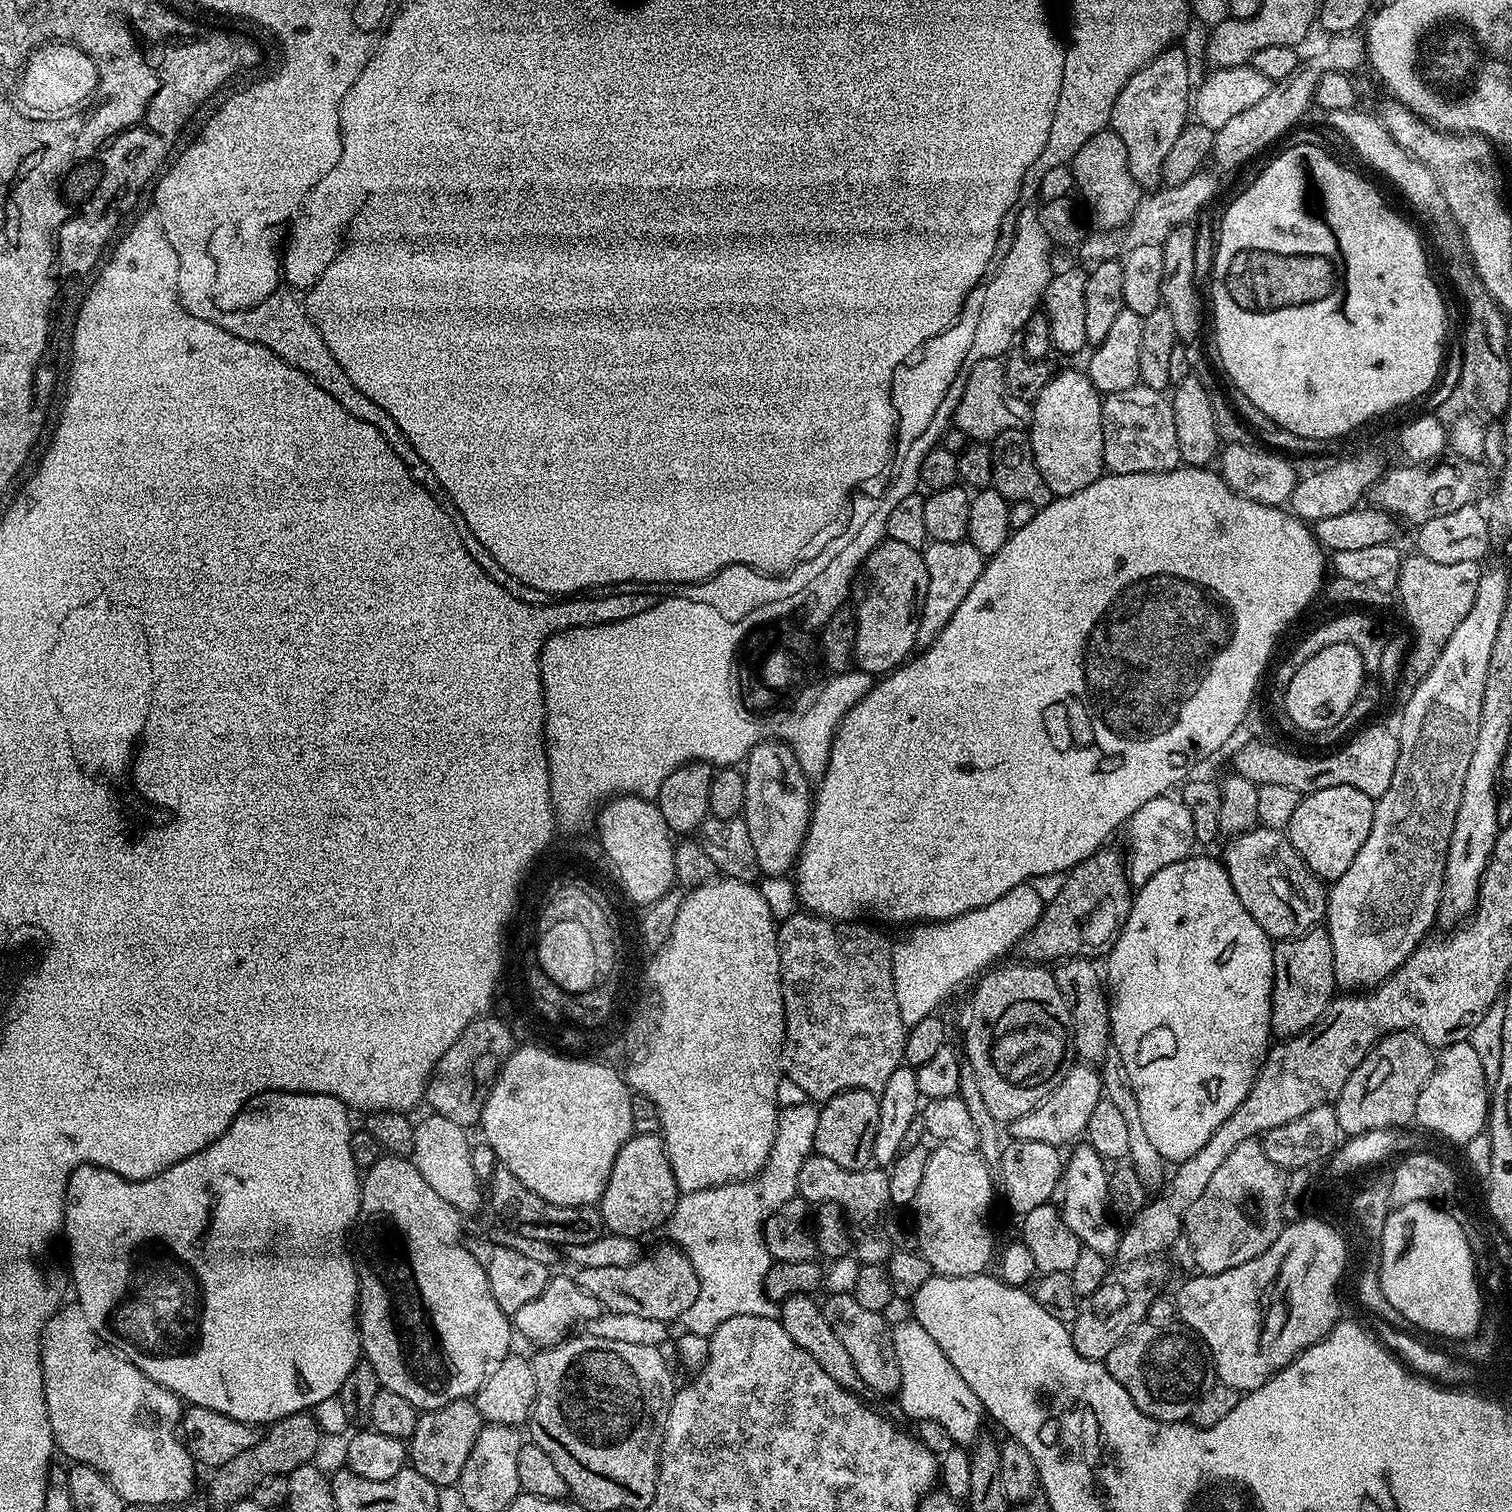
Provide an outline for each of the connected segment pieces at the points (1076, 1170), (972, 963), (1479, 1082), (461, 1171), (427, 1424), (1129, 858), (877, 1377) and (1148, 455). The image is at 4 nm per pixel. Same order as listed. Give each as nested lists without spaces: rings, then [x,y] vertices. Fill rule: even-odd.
[[[1087,1142],[1077,1143],[1072,1150],[1072,1157],[1067,1157],[1062,1173],[1064,1221],[1066,1226],[1070,1226],[1070,1230],[1074,1230],[1074,1234],[1080,1239],[1083,1247],[1097,1251],[1105,1258],[1111,1257],[1120,1244],[1121,1229],[1115,1228],[1111,1218],[1108,1217],[1108,1208],[1110,1210],[1109,1169],[1104,1169],[1107,1168],[1106,1161]]]
[[[1031,883],[1014,886],[1014,890],[1007,892],[1002,898],[990,902],[981,908],[970,910],[966,914],[956,916],[953,920],[939,922],[920,922],[904,936],[904,940],[896,940],[892,950],[892,977],[894,978],[894,998],[898,998],[898,1014],[902,1014],[905,1026],[914,1022],[922,1022],[922,1018],[933,1015],[936,1007],[959,986],[963,980],[972,975],[983,973],[1003,952],[1008,951],[1016,944],[1019,945],[1024,937],[1032,931],[1046,907],[1045,901],[1040,901],[1038,893],[1032,889]]]
[[[1468,1040],[1451,1044],[1439,1049],[1436,1058],[1436,1069],[1430,1074],[1426,1082],[1426,1091],[1420,1098],[1420,1120],[1426,1125],[1426,1133],[1441,1136],[1444,1140],[1453,1140],[1460,1146],[1467,1146],[1476,1136],[1485,1131],[1488,1122],[1488,1109],[1490,1107],[1490,1081],[1482,1070],[1482,1062],[1478,1058],[1474,1046]]]
[[[428,1114],[424,1121],[417,1123],[413,1130],[414,1144],[410,1159],[416,1169],[426,1178],[427,1184],[442,1197],[450,1202],[461,1214],[476,1212],[482,1200],[482,1182],[474,1174],[474,1166],[470,1166],[470,1150],[472,1144],[468,1140],[469,1133],[459,1128],[450,1118],[442,1118]]]
[[[468,1398],[421,1411],[410,1441],[410,1467],[439,1489],[459,1485],[466,1458],[470,1458],[470,1450],[474,1450],[474,1442],[478,1442],[481,1427],[476,1405]]]
[[[1165,794],[1158,798],[1150,798],[1146,806],[1142,806],[1127,822],[1128,852],[1126,851],[1126,871],[1128,883],[1133,889],[1140,889],[1158,870],[1166,870],[1166,866],[1174,866],[1174,862],[1182,862],[1193,855],[1197,847],[1194,834],[1194,821],[1190,818],[1190,810],[1186,810],[1183,799]]]
[[[834,1292],[827,1297],[828,1301],[823,1301],[822,1307],[824,1316],[828,1323],[832,1324],[834,1334],[838,1336],[843,1346],[846,1346],[847,1353],[850,1354],[851,1361],[858,1372],[858,1377],[864,1383],[868,1392],[877,1392],[880,1396],[895,1397],[900,1391],[900,1383],[902,1382],[902,1370],[898,1366],[898,1358],[894,1350],[894,1342],[892,1341],[892,1329],[889,1321],[884,1321],[885,1317],[881,1313],[874,1310],[866,1310],[861,1303],[857,1302],[852,1292]]]
[[[1143,384],[1130,390],[1109,392],[1101,401],[1103,406],[1103,460],[1105,469],[1118,473],[1162,473],[1181,465],[1178,436],[1171,401],[1161,392]]]

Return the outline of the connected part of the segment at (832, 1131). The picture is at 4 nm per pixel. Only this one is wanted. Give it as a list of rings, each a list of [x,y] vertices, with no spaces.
[[[852,1088],[848,1092],[823,1101],[818,1108],[818,1126],[814,1130],[814,1152],[822,1158],[830,1158],[830,1162],[838,1162],[838,1166],[858,1170],[869,1167],[873,1163],[874,1136],[878,1134],[878,1114],[880,1113],[880,1098],[875,1092],[867,1092],[861,1088]]]

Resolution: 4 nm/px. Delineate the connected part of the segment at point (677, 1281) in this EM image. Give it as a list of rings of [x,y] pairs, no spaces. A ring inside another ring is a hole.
[[[665,1242],[653,1256],[645,1255],[638,1262],[632,1264],[634,1274],[624,1272],[626,1266],[594,1266],[582,1268],[575,1273],[574,1279],[582,1282],[582,1290],[590,1290],[590,1294],[602,1296],[609,1306],[614,1306],[614,1300],[618,1304],[618,1310],[626,1310],[626,1314],[639,1314],[642,1318],[658,1318],[665,1322],[679,1321],[694,1306],[694,1298],[698,1298],[698,1274],[694,1274],[694,1266],[690,1258],[682,1249]],[[630,1278],[634,1282],[634,1296],[626,1296],[630,1292]],[[618,1280],[618,1288],[614,1290],[614,1284]],[[614,1290],[614,1292],[608,1292]],[[630,1304],[630,1306],[626,1306]]]

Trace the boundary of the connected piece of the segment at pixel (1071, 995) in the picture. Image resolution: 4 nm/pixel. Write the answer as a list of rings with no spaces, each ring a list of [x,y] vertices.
[[[1073,958],[1059,961],[1055,965],[1054,975],[1058,994],[1062,994],[1062,1002],[1066,1002],[1066,1010],[1070,1014],[1072,1041],[1076,1056],[1085,1064],[1099,1066],[1104,1063],[1109,1048],[1112,1047],[1112,1027],[1110,1026],[1109,993],[1105,981],[1096,973],[1091,959]]]

